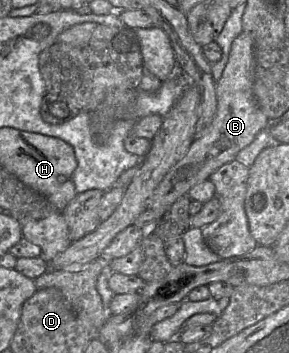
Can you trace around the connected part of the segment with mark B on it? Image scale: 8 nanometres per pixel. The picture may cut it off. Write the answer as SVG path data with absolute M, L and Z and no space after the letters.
M242 31L232 42L228 61L216 84L217 109L208 132L193 141L186 155L165 175L151 198L149 209L154 211L158 218L161 219L170 206L182 196L187 195L192 187L209 179L221 166L235 160L237 154L247 147L262 129L269 125L269 118L260 109L253 94L254 68L254 43L251 36Z

